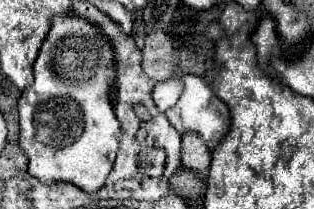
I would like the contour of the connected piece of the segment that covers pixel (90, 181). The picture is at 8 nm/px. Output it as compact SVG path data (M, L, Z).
M55 16L33 64L33 74L33 86L25 88L19 98L19 146L29 158L29 174L43 182L65 180L83 188L85 192L97 192L111 172L119 146L119 122L111 104L111 90L117 82L117 66L111 40L103 36L97 24L81 16Z

